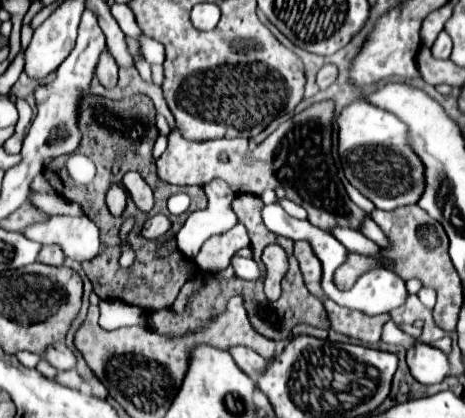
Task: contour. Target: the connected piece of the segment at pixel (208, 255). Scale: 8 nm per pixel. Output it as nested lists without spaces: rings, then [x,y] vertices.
[[[237,223],[231,231],[225,231],[223,235],[213,235],[207,239],[201,247],[201,251],[195,257],[195,263],[203,271],[223,271],[229,267],[229,259],[239,251],[248,247],[250,239],[243,224]]]

